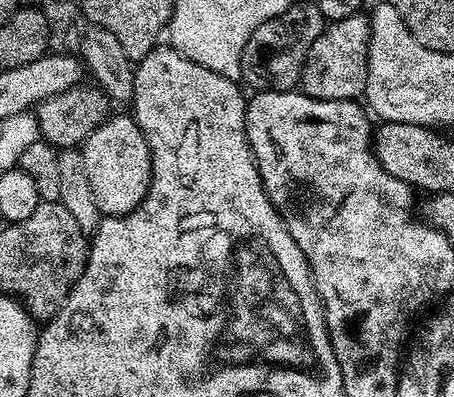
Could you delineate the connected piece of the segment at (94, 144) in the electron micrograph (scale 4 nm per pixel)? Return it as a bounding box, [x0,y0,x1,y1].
[80,118,153,215]

